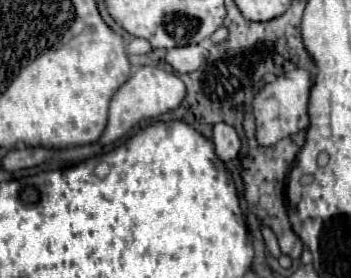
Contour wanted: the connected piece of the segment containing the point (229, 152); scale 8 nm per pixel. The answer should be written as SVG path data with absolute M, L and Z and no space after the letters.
M217 123L213 127L213 143L215 143L215 153L221 161L233 161L241 151L241 139L235 127L227 123Z

